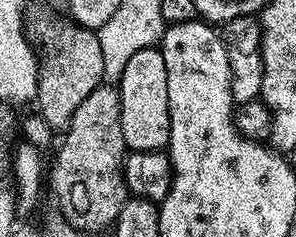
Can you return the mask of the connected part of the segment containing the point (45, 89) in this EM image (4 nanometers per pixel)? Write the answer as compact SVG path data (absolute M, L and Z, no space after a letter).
M38 17L34 21L34 33L32 29L33 40L40 46L36 113L43 117L53 131L65 130L76 107L80 107L82 100L97 85L103 84L105 75L97 32L85 29L83 25L76 25L73 20L65 20L61 21L58 17Z

